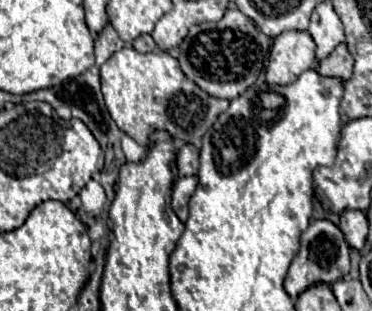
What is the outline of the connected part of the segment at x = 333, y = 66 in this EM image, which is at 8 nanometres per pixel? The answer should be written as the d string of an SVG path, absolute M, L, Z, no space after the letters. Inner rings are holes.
M341 42L329 58L323 58L319 62L319 72L323 76L339 76L343 82L347 82L353 74L353 56L349 54L349 48L345 42Z

